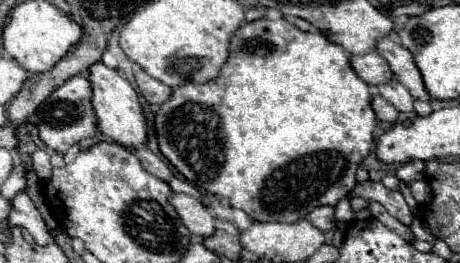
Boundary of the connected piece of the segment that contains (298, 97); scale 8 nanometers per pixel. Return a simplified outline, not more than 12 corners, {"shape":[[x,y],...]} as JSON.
{"shape":[[243,23],[155,113],[253,221],[337,205],[373,147],[343,47]]}

